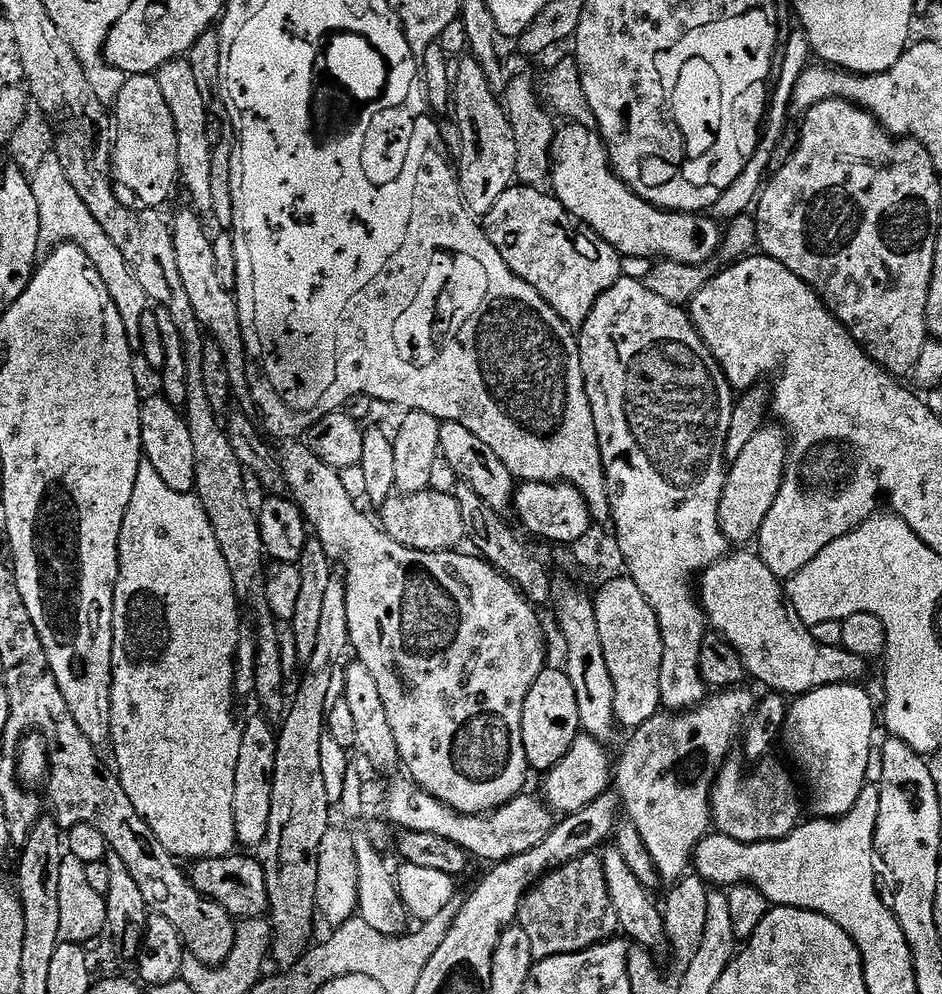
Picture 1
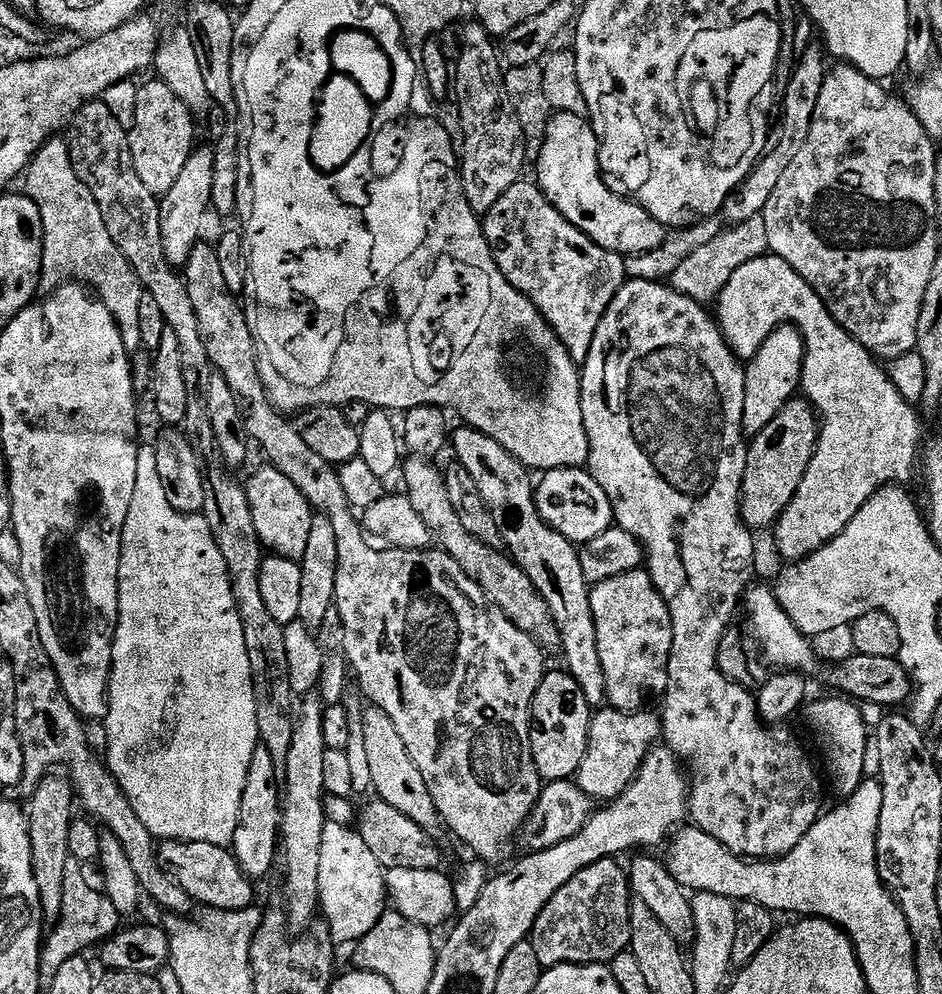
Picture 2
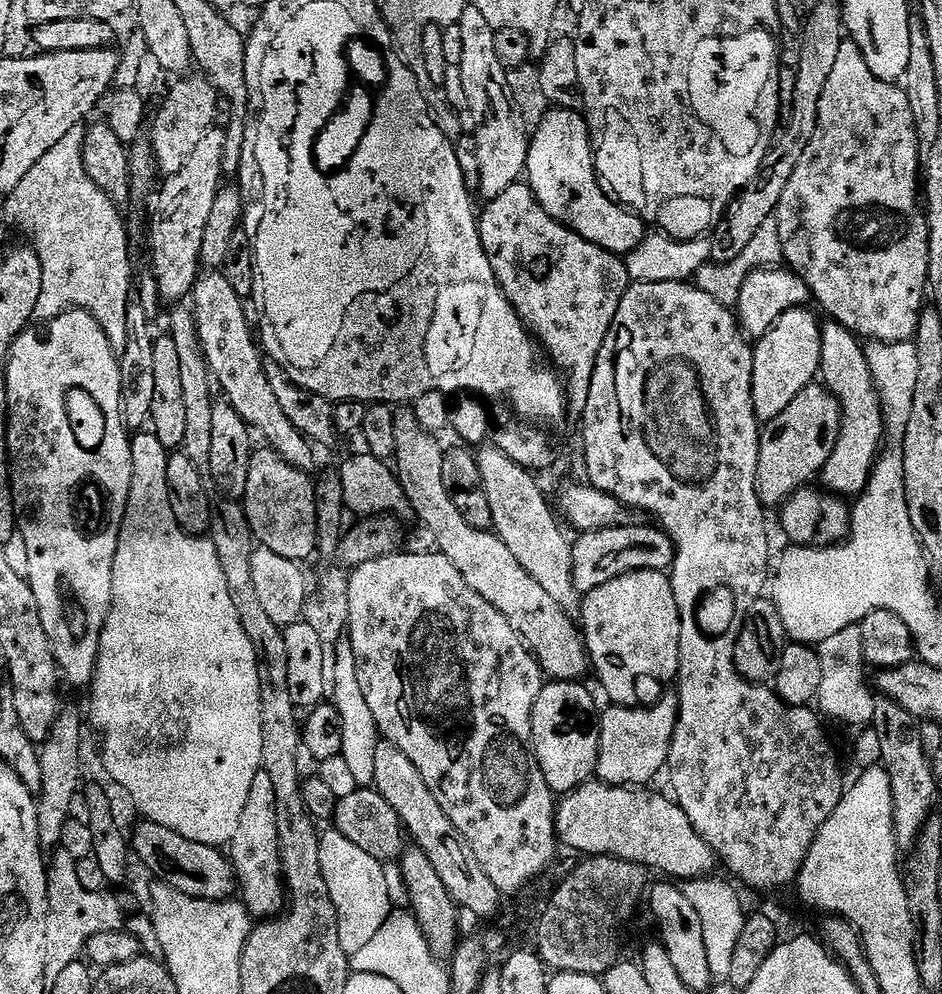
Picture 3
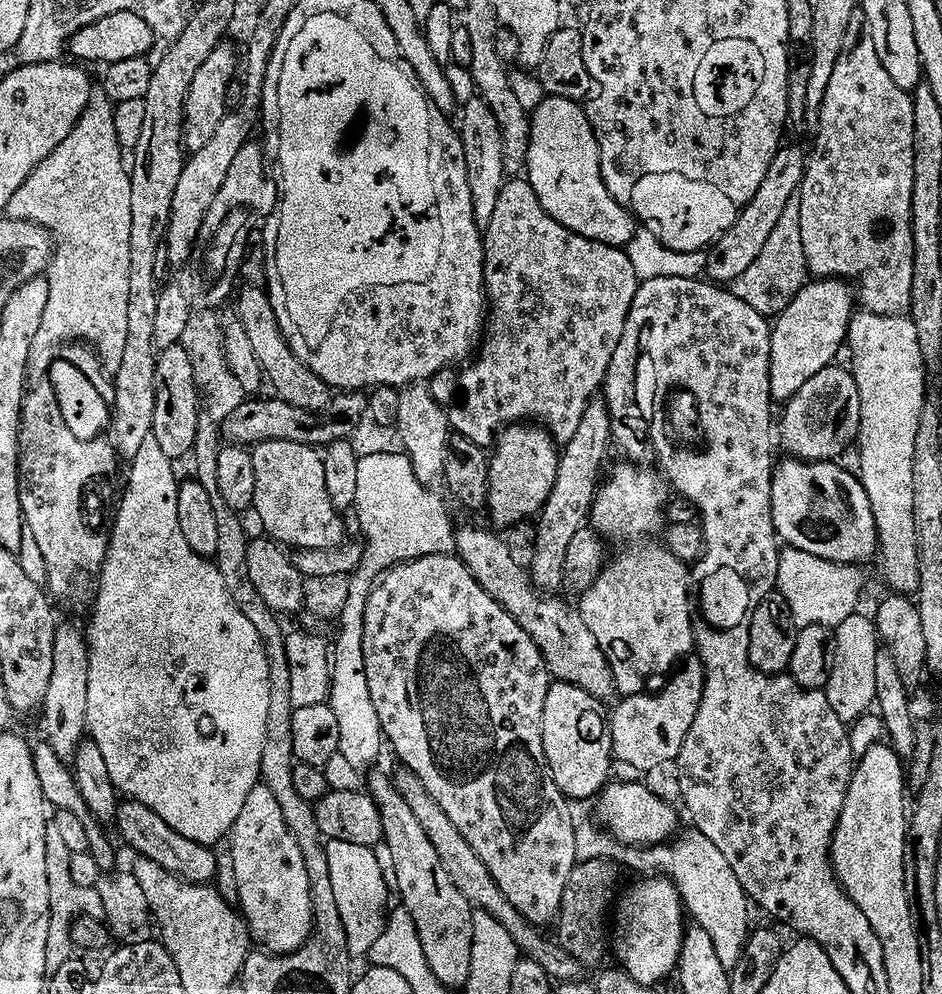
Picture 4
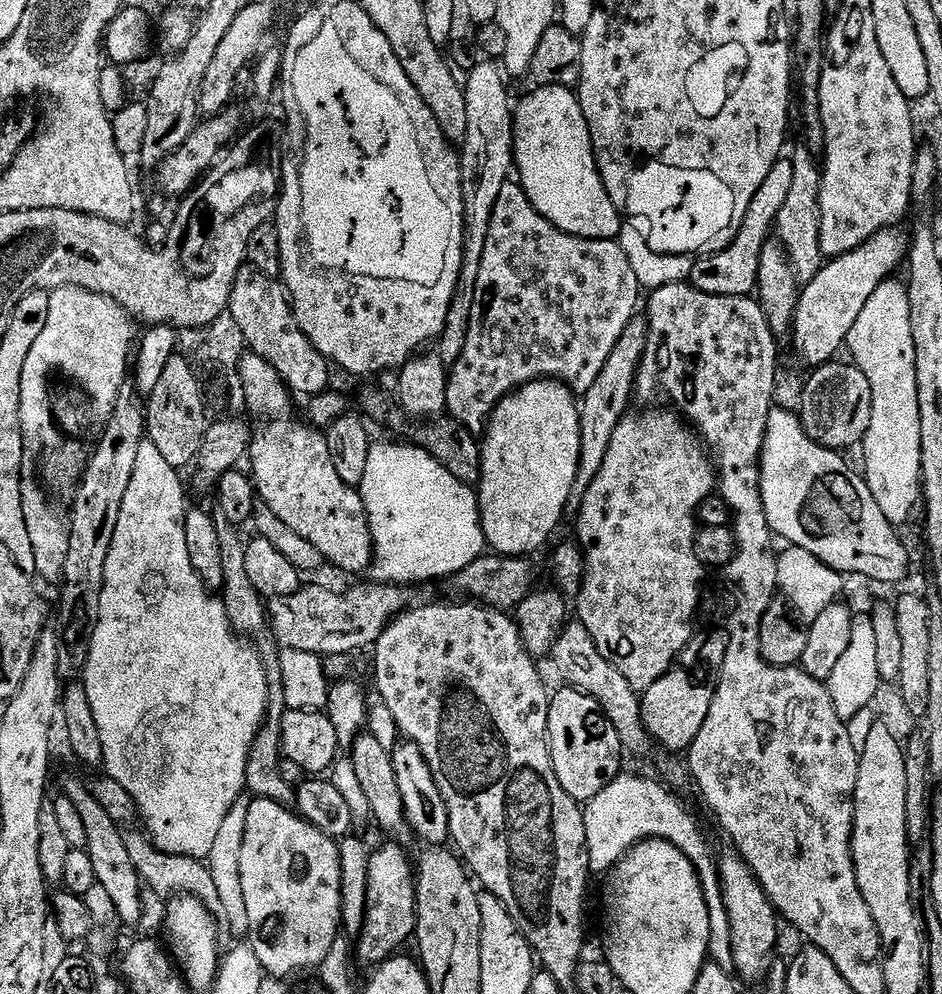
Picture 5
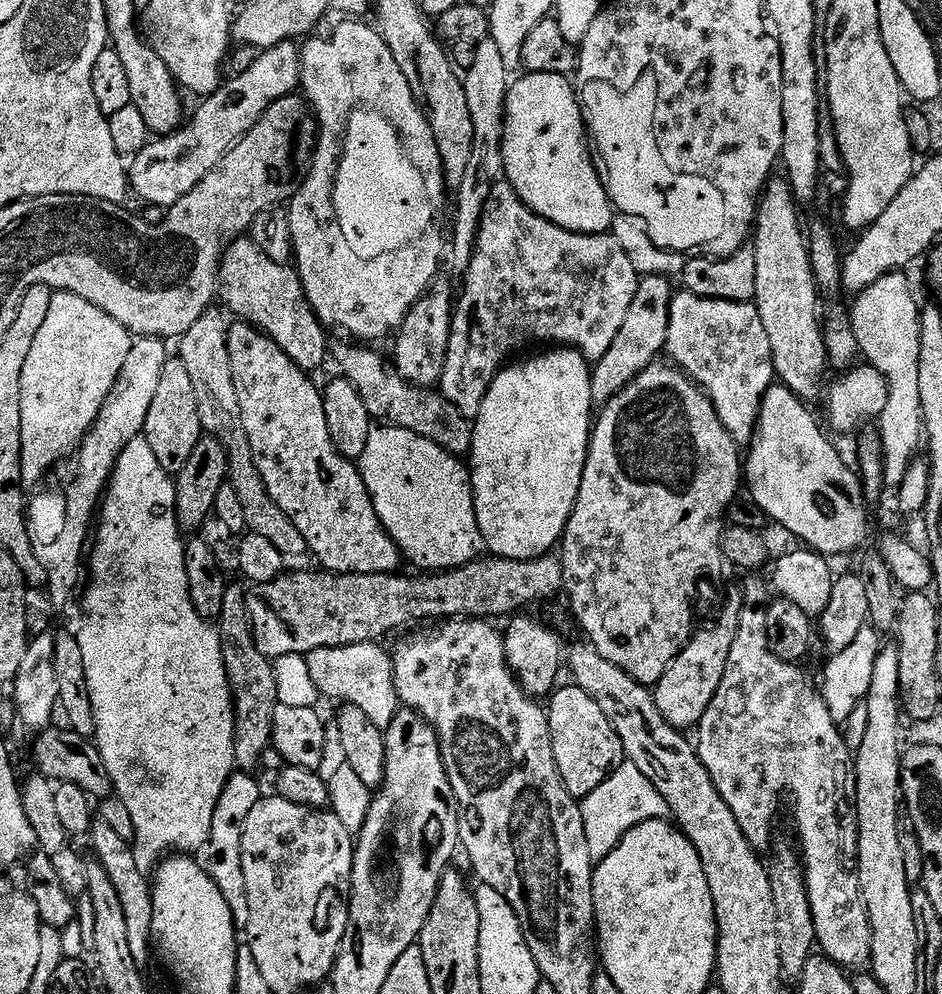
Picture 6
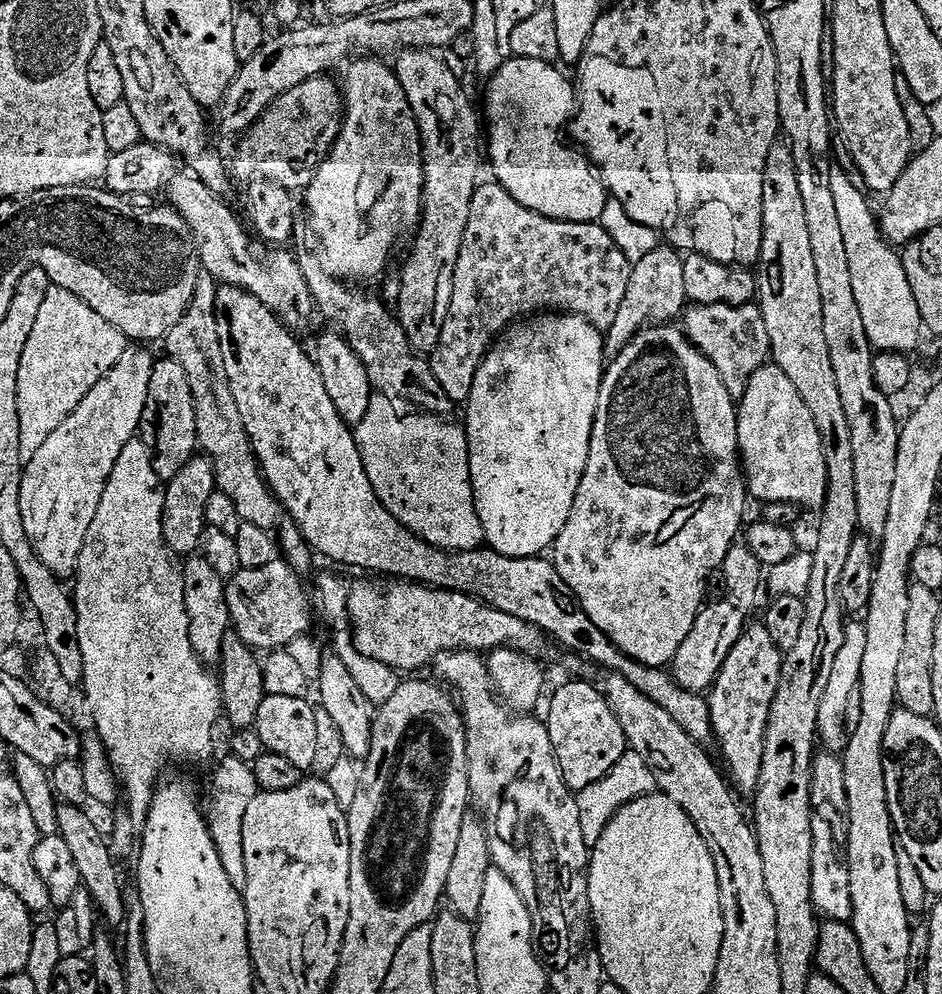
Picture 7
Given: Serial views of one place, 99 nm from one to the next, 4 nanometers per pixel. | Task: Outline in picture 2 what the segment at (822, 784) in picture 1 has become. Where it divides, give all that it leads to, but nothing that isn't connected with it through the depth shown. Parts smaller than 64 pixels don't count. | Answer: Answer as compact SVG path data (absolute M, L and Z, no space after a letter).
M836 698L840 700L820 700L817 704L809 703L806 708L808 712L808 724L812 727L812 732L816 735L816 744L820 747L820 752L824 755L824 764L828 767L828 776L832 779L832 784L841 792L841 797L847 798L858 790L858 786L865 780L866 772L864 767L870 760L870 729L868 723L862 718L860 704L848 698Z

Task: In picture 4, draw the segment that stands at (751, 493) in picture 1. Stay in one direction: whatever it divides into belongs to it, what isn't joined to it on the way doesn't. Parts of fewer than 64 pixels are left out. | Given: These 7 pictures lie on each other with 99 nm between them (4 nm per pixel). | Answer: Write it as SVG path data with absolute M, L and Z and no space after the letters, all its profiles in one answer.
M833 366L814 374L794 398L783 405L784 417L778 420L778 444L788 451L789 457L809 462L832 462L848 447L857 443L860 434L860 417L865 415L864 404L860 401L858 386L847 367Z

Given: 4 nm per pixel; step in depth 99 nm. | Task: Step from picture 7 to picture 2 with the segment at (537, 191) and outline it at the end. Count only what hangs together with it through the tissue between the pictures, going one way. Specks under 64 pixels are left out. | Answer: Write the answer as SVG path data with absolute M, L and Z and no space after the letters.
M556 112L548 124L546 138L542 150L538 153L540 160L536 164L536 176L540 188L554 207L567 218L582 234L586 234L595 244L602 246L607 252L616 252L625 258L646 254L650 250L658 250L666 239L665 225L658 223L647 213L635 199L625 198L619 191L608 189L609 181L600 171L600 137L597 129L588 125L589 121L578 114Z

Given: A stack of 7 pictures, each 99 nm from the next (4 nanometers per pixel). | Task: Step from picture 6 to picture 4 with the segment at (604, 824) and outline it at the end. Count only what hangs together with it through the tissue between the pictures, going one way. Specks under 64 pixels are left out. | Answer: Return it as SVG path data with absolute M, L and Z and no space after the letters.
M581 819L576 825L576 859L583 862L611 858L616 862L625 860L632 868L656 867L656 870L661 870L663 875L679 888L680 899L684 902L687 915L691 919L692 916L696 919L693 920L695 927L710 934L722 966L730 970L738 966L738 958L742 958L750 935L750 927L748 928L750 901L742 890L742 882L738 882L730 862L726 862L725 856L722 855L722 850L718 850L718 846L714 846L714 842L710 842L710 838L706 838L701 832L695 830L689 832L689 836L681 835L671 845L673 848L669 852L641 850L636 846L621 846L599 823L591 824L590 821Z

